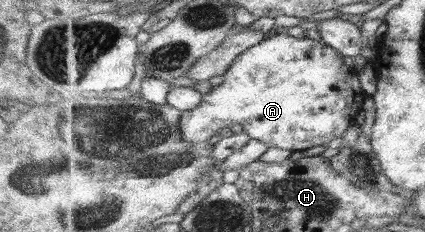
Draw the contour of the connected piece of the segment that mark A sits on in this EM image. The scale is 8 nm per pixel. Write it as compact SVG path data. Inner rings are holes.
M275 30L265 42L239 56L223 78L220 85L204 94L203 102L197 108L182 114L180 129L186 141L206 142L213 134L221 132L221 128L240 124L252 139L261 139L270 147L289 151L309 150L343 136L343 132L356 124L355 118L367 97L361 88L358 72L345 64L343 56L335 48L321 40L289 36L285 30Z

